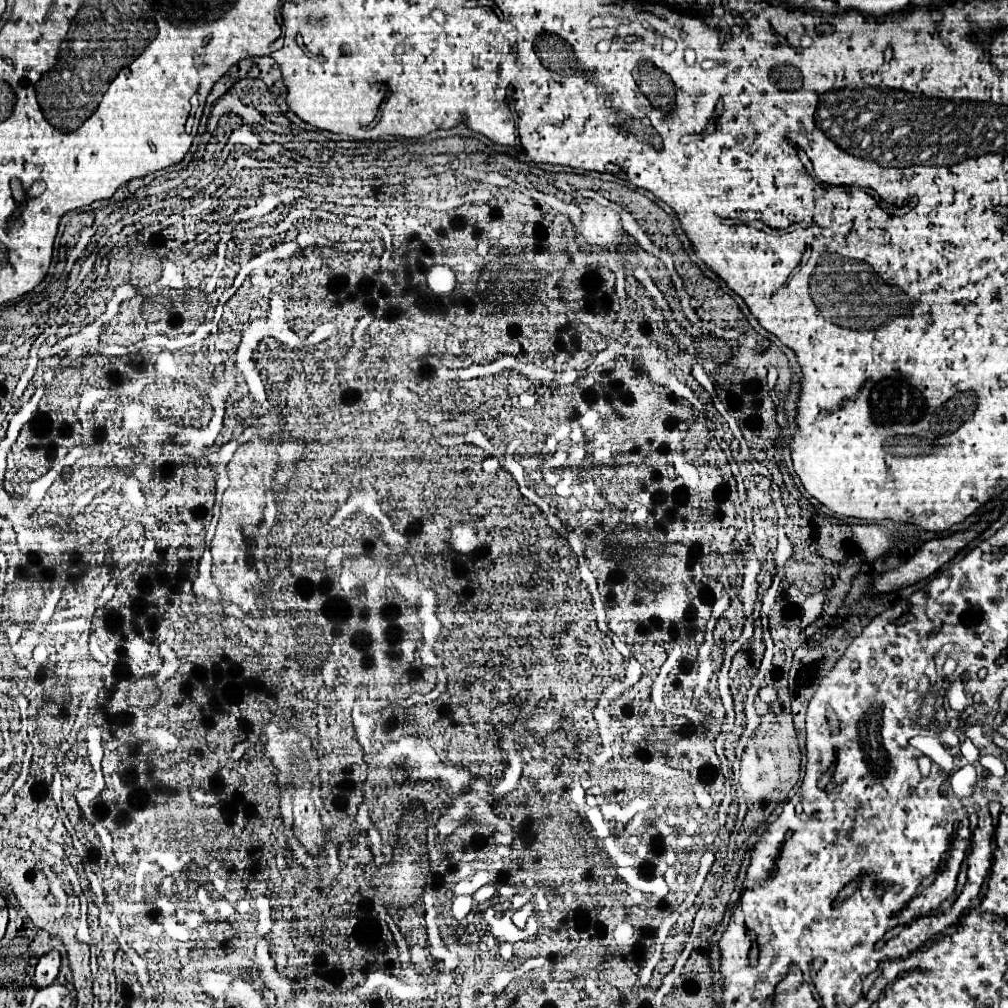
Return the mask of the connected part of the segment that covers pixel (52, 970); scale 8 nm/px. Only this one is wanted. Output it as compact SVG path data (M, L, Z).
M50 951L42 955L36 965L36 979L34 979L38 989L46 987L46 983L52 983L58 975L58 969L60 969L60 951Z

